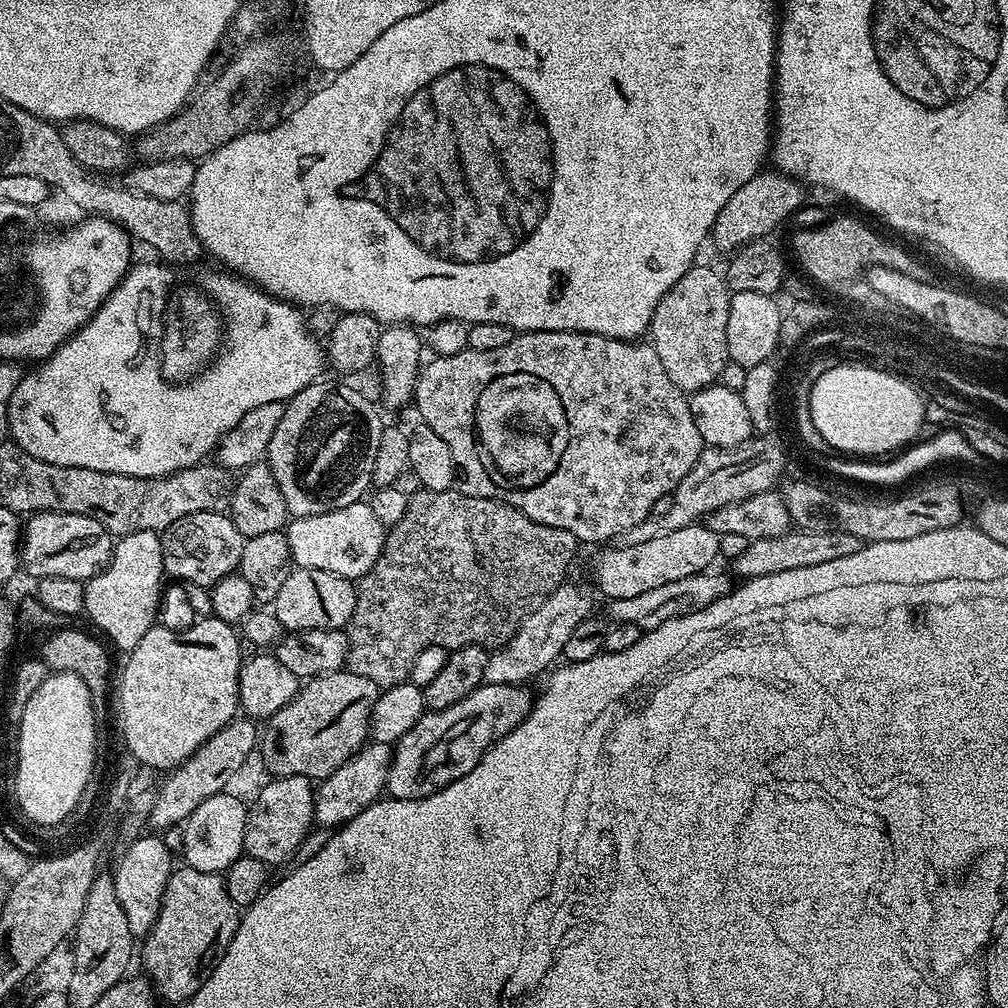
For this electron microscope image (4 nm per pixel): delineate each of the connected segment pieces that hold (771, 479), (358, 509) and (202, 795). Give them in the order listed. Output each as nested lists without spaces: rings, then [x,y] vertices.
[[[757,440],[738,448],[705,447],[698,462],[694,462],[694,470],[690,470],[690,474],[682,478],[682,482],[672,493],[668,513],[661,516],[650,515],[638,522],[638,526],[630,526],[630,530],[618,534],[610,542],[611,547],[636,546],[638,542],[650,542],[650,538],[674,534],[674,530],[682,530],[682,526],[703,521],[722,506],[737,504],[746,498],[754,498],[756,494],[773,491],[781,483],[780,475],[785,472],[781,452],[764,450],[763,444]]]
[[[361,502],[330,510],[326,514],[301,516],[287,525],[286,535],[290,542],[290,554],[295,567],[310,570],[326,570],[330,574],[345,576],[356,582],[371,572],[384,549],[386,526],[374,518],[371,503]]]
[[[237,718],[218,734],[214,734],[186,762],[167,773],[168,781],[156,792],[153,812],[148,823],[153,829],[165,830],[175,824],[183,824],[206,802],[206,798],[216,796],[229,787],[228,783],[240,772],[240,767],[248,760],[248,755],[258,748],[258,728],[251,719]]]

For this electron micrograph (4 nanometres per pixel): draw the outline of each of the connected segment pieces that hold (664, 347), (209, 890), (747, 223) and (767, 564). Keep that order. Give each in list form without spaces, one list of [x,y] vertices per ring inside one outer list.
[[[700,262],[686,270],[674,286],[670,286],[654,310],[650,343],[658,358],[662,358],[662,367],[670,382],[674,382],[674,386],[681,388],[685,394],[717,383],[722,366],[729,360],[726,346],[729,295],[730,289],[724,283],[723,275]]]
[[[180,866],[172,873],[162,898],[162,910],[158,914],[158,922],[143,937],[144,968],[147,979],[156,990],[157,997],[165,1005],[183,1006],[202,986],[202,982],[216,968],[221,954],[230,946],[234,934],[240,925],[242,912],[227,893],[225,877],[215,872],[203,872],[187,866]]]
[[[775,170],[757,172],[750,182],[738,186],[738,190],[734,190],[734,198],[722,206],[710,233],[711,243],[716,243],[718,251],[731,254],[752,240],[767,237],[772,234],[768,232],[774,231],[791,212],[803,206],[804,191],[805,185],[794,176],[785,176]]]
[[[789,530],[778,538],[748,541],[746,550],[742,550],[738,558],[731,560],[730,568],[737,577],[740,575],[741,581],[753,580],[766,574],[782,574],[782,570],[803,570],[806,566],[819,566],[821,562],[835,562],[838,558],[846,558],[846,554],[854,554],[860,547],[862,541],[854,538],[854,534]]]

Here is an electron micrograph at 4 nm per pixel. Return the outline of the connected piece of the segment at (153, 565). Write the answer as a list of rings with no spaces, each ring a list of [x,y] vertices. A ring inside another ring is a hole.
[[[142,530],[138,534],[121,536],[115,541],[110,562],[94,579],[84,585],[84,612],[108,635],[107,643],[112,648],[121,648],[121,653],[124,654],[130,653],[157,623],[156,611],[160,608],[160,587],[163,586],[164,580],[166,581],[166,573],[162,558],[161,533]]]

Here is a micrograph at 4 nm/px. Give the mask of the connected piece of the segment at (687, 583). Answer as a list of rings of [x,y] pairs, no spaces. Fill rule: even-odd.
[[[716,571],[699,572],[690,578],[678,578],[678,582],[666,582],[654,590],[646,590],[646,594],[638,594],[638,598],[608,600],[606,604],[608,616],[616,624],[637,624],[640,627],[639,631],[645,633],[662,626],[662,622],[670,622],[670,618],[694,614],[698,610],[718,602],[718,598],[726,598],[726,594],[732,592],[733,577],[727,571],[725,571],[726,573]]]

